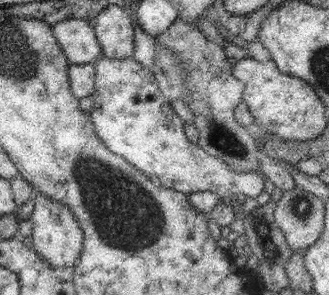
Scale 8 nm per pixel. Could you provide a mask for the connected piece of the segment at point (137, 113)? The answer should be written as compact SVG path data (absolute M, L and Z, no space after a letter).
M101 56L95 65L95 88L91 95L94 105L88 113L96 134L112 153L122 156L130 165L155 179L162 187L176 189L187 195L210 191L216 193L223 202L232 203L236 199L249 205L262 194L266 175L260 170L234 173L224 162L188 140L184 132L184 120L172 109L170 100L162 95L151 70L144 68L133 57L115 60Z

